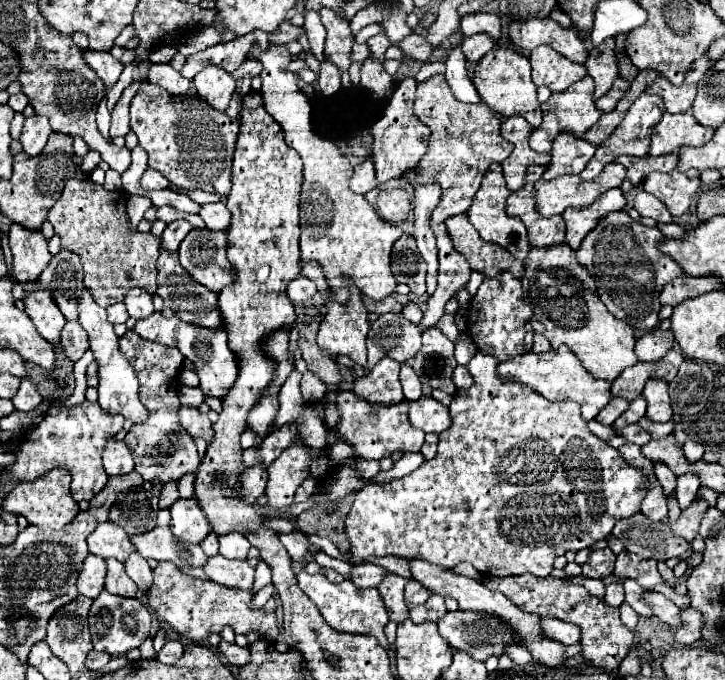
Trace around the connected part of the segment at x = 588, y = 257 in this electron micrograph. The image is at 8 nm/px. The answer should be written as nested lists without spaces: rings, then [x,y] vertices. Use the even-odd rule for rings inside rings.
[[[616,211],[604,217],[576,251],[578,261],[592,273],[602,303],[616,319],[626,321],[634,329],[654,329],[658,325],[658,295],[666,283],[682,275],[682,267],[658,249],[662,239],[660,229],[634,221],[626,211]],[[630,267],[640,267],[642,271],[628,271]]]

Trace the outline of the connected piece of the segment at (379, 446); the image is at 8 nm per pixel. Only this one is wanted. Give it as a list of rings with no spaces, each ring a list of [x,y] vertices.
[[[340,391],[336,397],[338,411],[340,411],[340,423],[338,431],[342,433],[344,441],[350,441],[354,445],[356,455],[364,459],[382,459],[390,457],[394,451],[420,451],[425,435],[420,429],[412,427],[406,417],[406,403],[398,405],[370,405],[368,401],[362,401],[352,391]]]

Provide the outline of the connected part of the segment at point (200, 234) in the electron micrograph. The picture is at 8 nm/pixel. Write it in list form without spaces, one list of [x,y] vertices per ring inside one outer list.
[[[192,229],[178,247],[182,267],[210,291],[218,293],[234,281],[232,265],[226,259],[226,231]]]

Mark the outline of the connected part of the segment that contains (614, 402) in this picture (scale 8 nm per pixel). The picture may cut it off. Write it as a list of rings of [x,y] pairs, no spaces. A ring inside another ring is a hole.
[[[612,397],[610,403],[598,413],[596,419],[598,419],[602,425],[612,425],[612,423],[626,411],[626,407],[628,407],[628,401],[626,401],[626,399],[622,399],[622,397]]]

